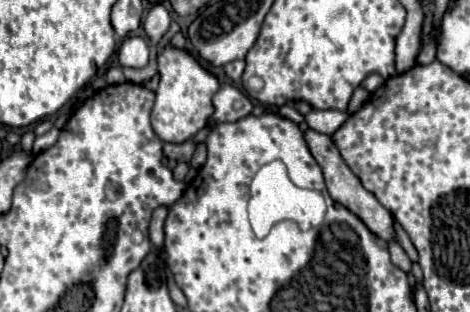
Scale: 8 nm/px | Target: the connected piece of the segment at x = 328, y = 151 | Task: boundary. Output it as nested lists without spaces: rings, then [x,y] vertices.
[[[307,130],[307,132],[305,132],[305,140],[307,140],[307,146],[309,146],[313,158],[315,158],[315,160],[319,162],[319,166],[323,168],[323,176],[325,176],[327,190],[329,190],[331,198],[333,198],[335,202],[343,204],[343,206],[345,206],[347,210],[351,210],[355,216],[359,216],[359,218],[363,220],[363,224],[365,224],[375,236],[379,236],[381,240],[385,240],[385,242],[395,240],[395,228],[393,228],[393,216],[391,216],[391,212],[389,212],[385,206],[381,206],[379,200],[361,186],[359,178],[351,172],[351,168],[349,168],[349,166],[345,164],[345,160],[339,156],[339,150],[335,148],[333,140],[331,140],[329,136],[325,136],[325,134],[315,132],[315,130]]]

